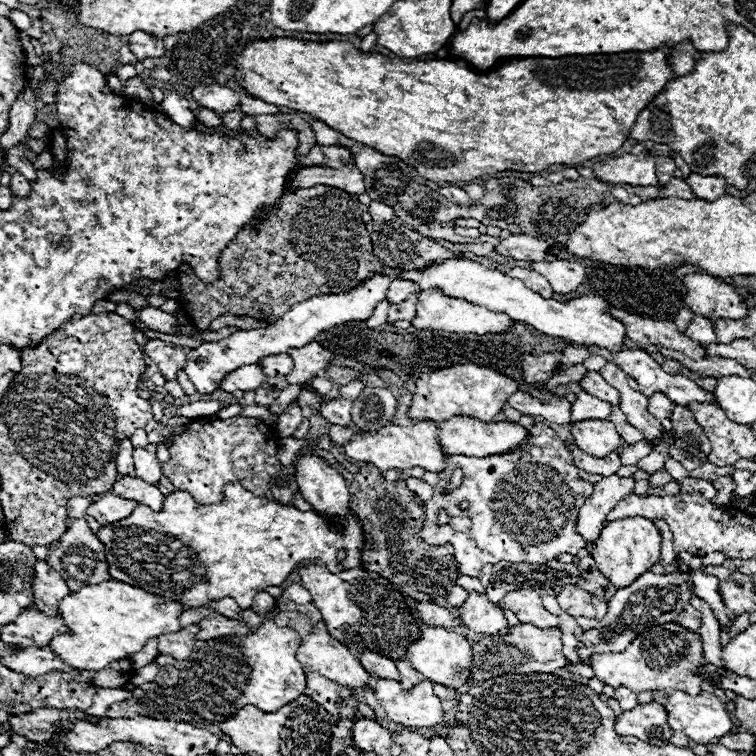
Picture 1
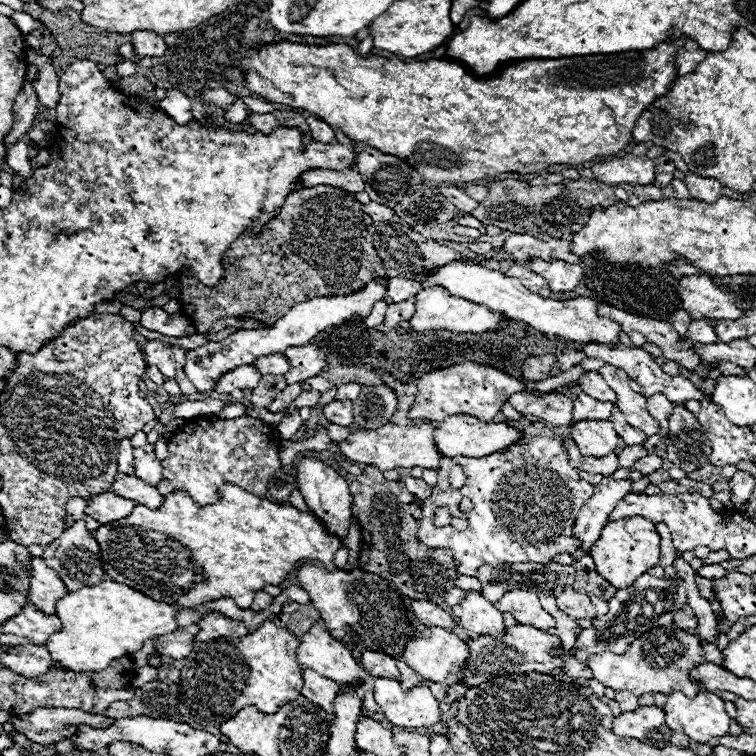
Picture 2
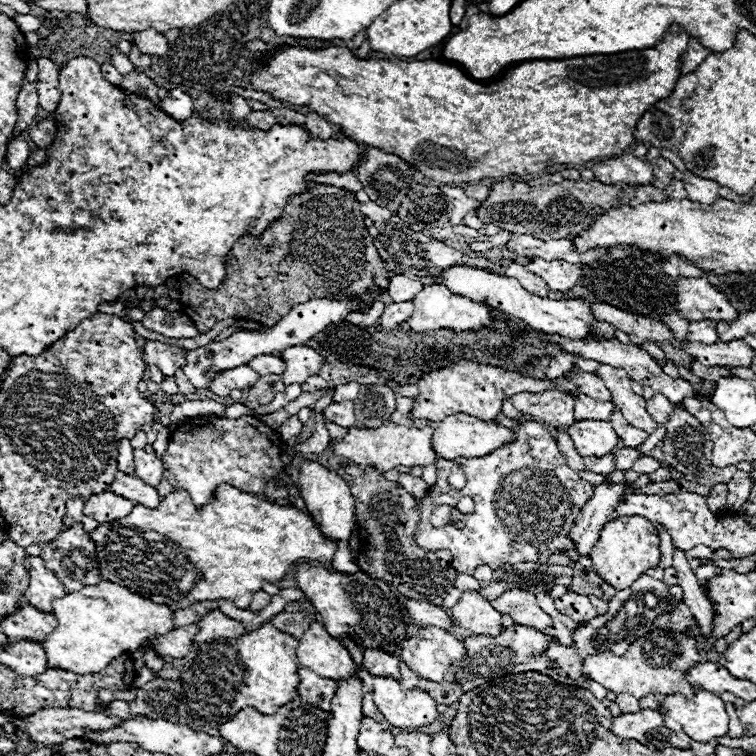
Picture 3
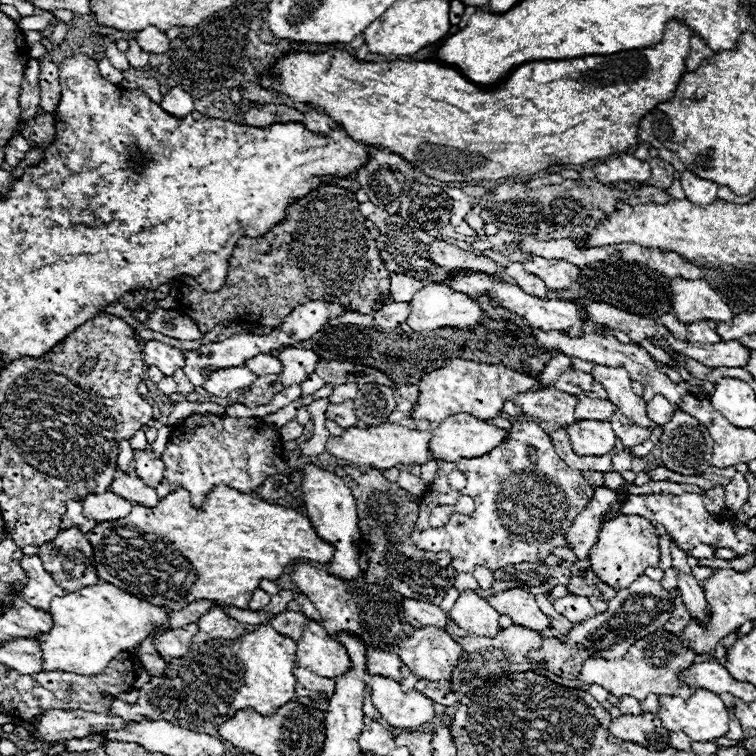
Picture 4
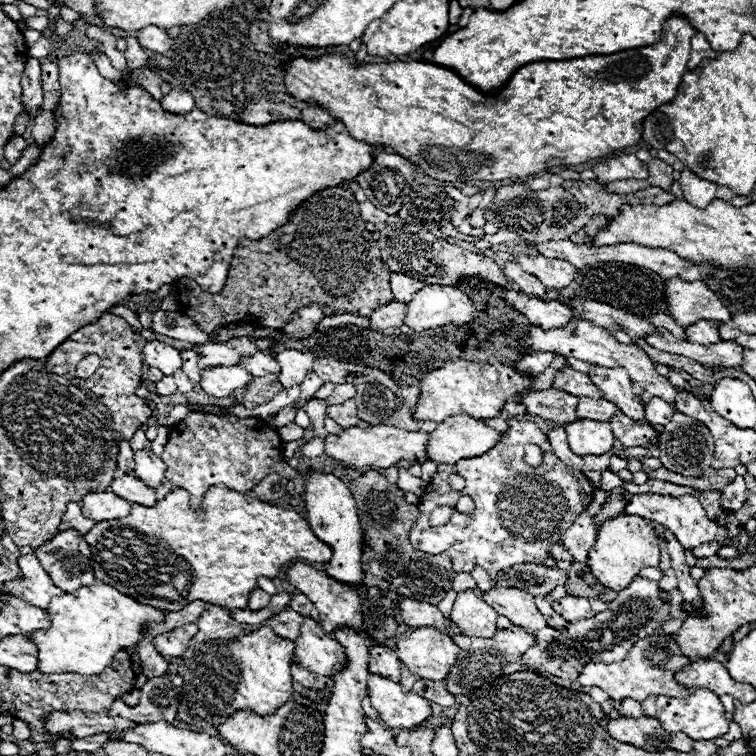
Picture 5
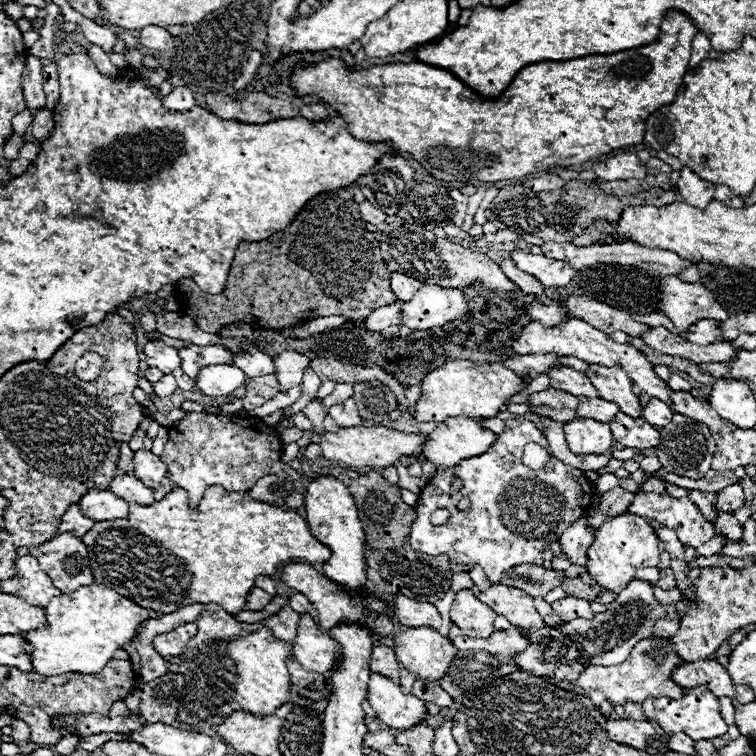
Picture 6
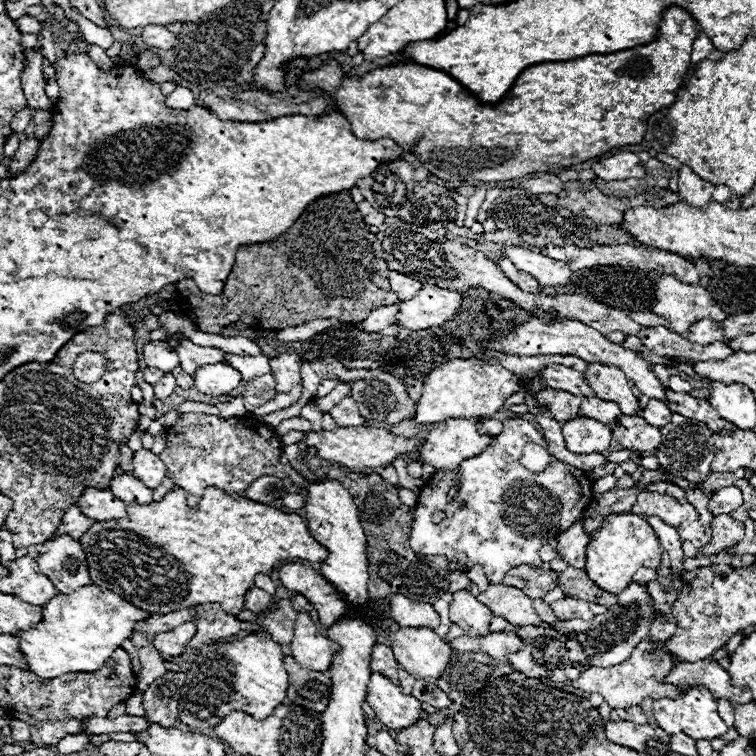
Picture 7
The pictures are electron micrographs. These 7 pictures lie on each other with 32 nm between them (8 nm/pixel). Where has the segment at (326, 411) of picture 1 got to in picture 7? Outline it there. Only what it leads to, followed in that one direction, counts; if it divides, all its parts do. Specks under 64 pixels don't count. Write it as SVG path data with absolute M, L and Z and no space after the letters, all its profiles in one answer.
M350 396L344 398L340 404L336 404L330 410L330 414L338 426L364 426L364 418L360 416L354 398L350 398Z

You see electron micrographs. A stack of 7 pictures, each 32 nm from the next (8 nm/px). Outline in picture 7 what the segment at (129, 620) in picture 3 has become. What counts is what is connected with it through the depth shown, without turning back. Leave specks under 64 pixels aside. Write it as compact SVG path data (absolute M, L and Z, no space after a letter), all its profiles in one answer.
M96 584L82 586L72 594L58 594L42 608L44 620L26 632L18 632L20 648L30 664L30 670L40 678L56 678L68 672L96 672L112 656L124 640L130 640L136 622L150 618L146 610L140 610L114 594L102 590Z

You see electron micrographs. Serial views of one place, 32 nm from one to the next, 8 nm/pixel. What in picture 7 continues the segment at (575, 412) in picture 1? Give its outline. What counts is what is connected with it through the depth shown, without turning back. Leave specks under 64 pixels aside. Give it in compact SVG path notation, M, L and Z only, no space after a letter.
M584 398L580 406L580 414L588 414L588 418L612 424L620 414L620 408L616 406L616 402L608 402L600 398Z

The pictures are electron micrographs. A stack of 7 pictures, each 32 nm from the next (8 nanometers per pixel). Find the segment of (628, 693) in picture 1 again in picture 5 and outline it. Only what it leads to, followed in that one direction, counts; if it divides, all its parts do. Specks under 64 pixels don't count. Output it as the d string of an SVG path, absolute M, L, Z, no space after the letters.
M626 698L626 702L620 704L620 710L622 710L624 716L632 716L632 718L638 718L638 716L644 714L640 702L636 702L636 700L632 700L632 698Z

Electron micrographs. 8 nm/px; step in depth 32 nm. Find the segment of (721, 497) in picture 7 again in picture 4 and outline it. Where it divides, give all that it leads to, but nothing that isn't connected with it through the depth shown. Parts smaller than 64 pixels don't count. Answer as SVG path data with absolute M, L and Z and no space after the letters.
M736 472L732 482L726 486L726 498L724 498L726 508L732 512L738 512L742 504L748 500L748 494L750 494L750 486L746 476L742 472Z

